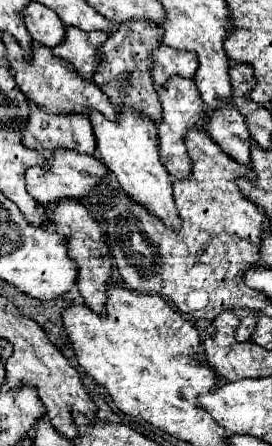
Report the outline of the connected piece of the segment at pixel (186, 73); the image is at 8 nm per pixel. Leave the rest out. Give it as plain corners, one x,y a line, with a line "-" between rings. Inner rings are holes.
161,44
159,48
153,50
151,62
153,62
151,78
155,80
155,84
165,82
173,74
179,74
183,78
193,78
195,70
197,70
197,54
175,50
165,44

